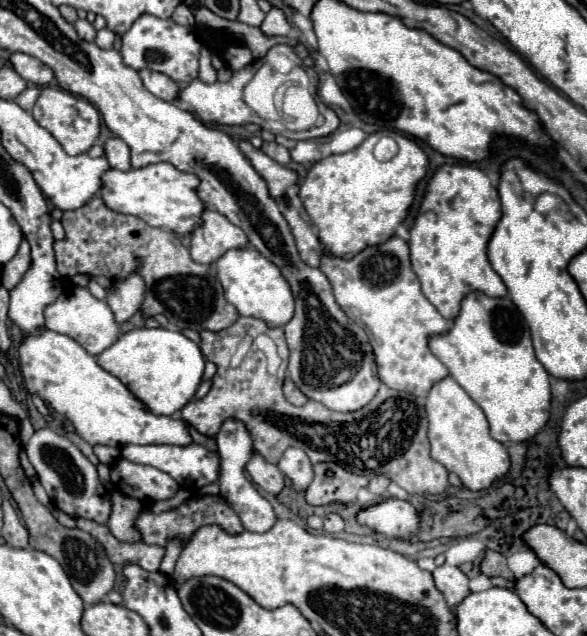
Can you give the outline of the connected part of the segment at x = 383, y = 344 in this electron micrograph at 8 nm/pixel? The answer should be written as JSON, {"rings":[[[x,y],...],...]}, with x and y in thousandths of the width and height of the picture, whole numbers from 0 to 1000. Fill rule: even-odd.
{"rings":[[[668,371],[644,387],[610,396],[596,409],[552,396],[545,425],[559,434],[569,469],[586,494],[606,503],[606,509],[620,509],[630,522],[630,535],[641,541],[634,550],[644,591],[658,607],[702,616],[705,623],[729,623],[736,604],[763,591],[763,579],[729,550],[729,531],[760,522],[767,506],[719,462],[712,434],[698,421],[695,384],[685,374]]]}

